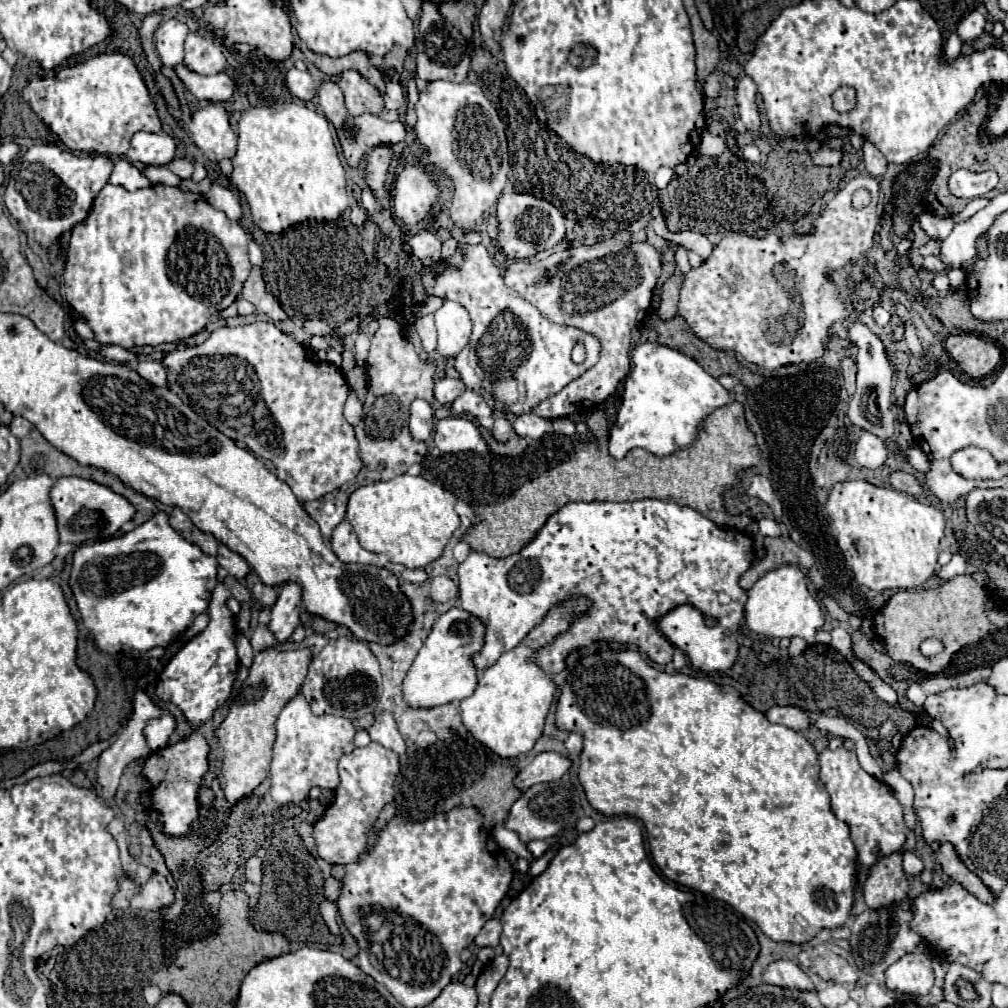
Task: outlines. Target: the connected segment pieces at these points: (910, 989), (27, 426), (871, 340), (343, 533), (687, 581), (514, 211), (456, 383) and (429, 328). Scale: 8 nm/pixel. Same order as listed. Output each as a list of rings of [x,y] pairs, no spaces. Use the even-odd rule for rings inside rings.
[[[910,953],[886,969],[886,987],[906,995],[928,995],[934,985],[932,961],[924,953]]]
[[[14,417],[14,421],[10,423],[10,431],[12,431],[18,439],[26,437],[26,435],[30,433],[30,429],[32,429],[32,423],[26,421],[24,417]]]
[[[856,323],[848,331],[850,341],[856,345],[856,393],[850,399],[848,417],[854,425],[874,431],[874,435],[880,435],[886,443],[890,443],[890,437],[894,433],[894,413],[890,411],[890,397],[892,397],[892,373],[894,365],[886,355],[886,347],[878,335],[874,335],[866,325]]]
[[[346,519],[332,531],[330,547],[336,553],[336,557],[344,563],[364,563],[364,565],[376,563],[376,555],[360,547],[356,533]]]
[[[660,499],[624,503],[568,503],[548,519],[550,523],[546,523],[536,533],[536,537],[520,549],[520,553],[506,559],[494,559],[486,553],[470,551],[466,561],[458,567],[460,607],[478,617],[486,627],[484,645],[476,655],[472,655],[472,665],[478,671],[492,667],[502,653],[518,647],[526,635],[542,623],[552,607],[572,597],[588,599],[590,609],[576,617],[570,623],[568,631],[556,635],[552,643],[536,649],[532,655],[532,661],[550,675],[564,669],[564,657],[570,651],[586,647],[598,639],[636,645],[644,649],[652,661],[660,665],[670,663],[674,645],[658,629],[658,619],[678,605],[688,603],[704,615],[716,619],[728,617],[734,627],[740,625],[746,605],[746,591],[738,585],[738,581],[742,573],[750,569],[754,559],[754,541],[748,533],[718,527],[714,521],[706,519],[690,507],[680,507],[676,503]],[[718,591],[728,593],[728,605],[722,605],[718,601]]]
[[[504,193],[498,199],[496,207],[496,217],[498,217],[498,245],[500,251],[508,259],[530,259],[542,251],[552,249],[556,243],[560,243],[566,235],[564,227],[564,217],[556,205],[552,205],[546,199],[534,197],[530,193]]]
[[[446,377],[446,379],[436,381],[436,385],[434,385],[434,399],[440,405],[446,405],[446,403],[452,403],[454,399],[458,399],[458,395],[462,395],[464,389],[466,389],[466,385],[462,383],[462,379]]]
[[[424,315],[420,319],[416,319],[414,323],[416,333],[422,339],[422,345],[428,353],[436,351],[436,327],[434,327],[434,315]]]

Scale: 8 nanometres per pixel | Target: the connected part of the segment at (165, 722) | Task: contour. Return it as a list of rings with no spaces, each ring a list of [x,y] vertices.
[[[166,713],[166,715],[160,715],[156,719],[150,719],[144,727],[144,735],[146,735],[146,741],[148,741],[148,747],[152,751],[158,751],[158,749],[164,749],[170,735],[174,733],[176,729],[176,719]]]

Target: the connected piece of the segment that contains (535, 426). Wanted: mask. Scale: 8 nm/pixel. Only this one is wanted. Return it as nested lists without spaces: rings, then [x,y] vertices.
[[[504,411],[504,419],[510,421],[512,429],[520,435],[520,437],[528,437],[528,439],[540,439],[544,433],[548,433],[552,429],[552,423],[548,419],[542,419],[534,413],[524,413],[524,415],[514,415],[512,411]]]

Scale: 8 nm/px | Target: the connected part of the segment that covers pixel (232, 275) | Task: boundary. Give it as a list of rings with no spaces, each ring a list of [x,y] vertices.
[[[108,183],[96,195],[88,219],[82,225],[74,227],[74,231],[72,231],[70,249],[68,249],[68,263],[66,263],[66,269],[62,275],[64,277],[62,297],[88,321],[88,325],[92,327],[92,331],[96,335],[96,341],[120,345],[124,349],[144,347],[144,345],[156,347],[160,343],[176,343],[184,337],[190,337],[190,335],[196,335],[198,331],[202,331],[214,313],[226,309],[236,299],[244,281],[248,279],[250,269],[252,269],[252,265],[248,261],[248,235],[246,235],[246,231],[240,227],[238,221],[232,221],[226,217],[226,213],[214,209],[202,195],[182,191],[180,187],[168,187],[168,185],[150,185],[144,189],[136,189],[136,191],[126,191],[120,185]]]

